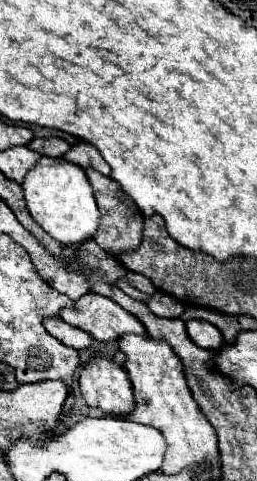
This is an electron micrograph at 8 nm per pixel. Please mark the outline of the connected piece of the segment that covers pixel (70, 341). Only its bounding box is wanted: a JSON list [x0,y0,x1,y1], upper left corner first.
[44,318,94,350]

